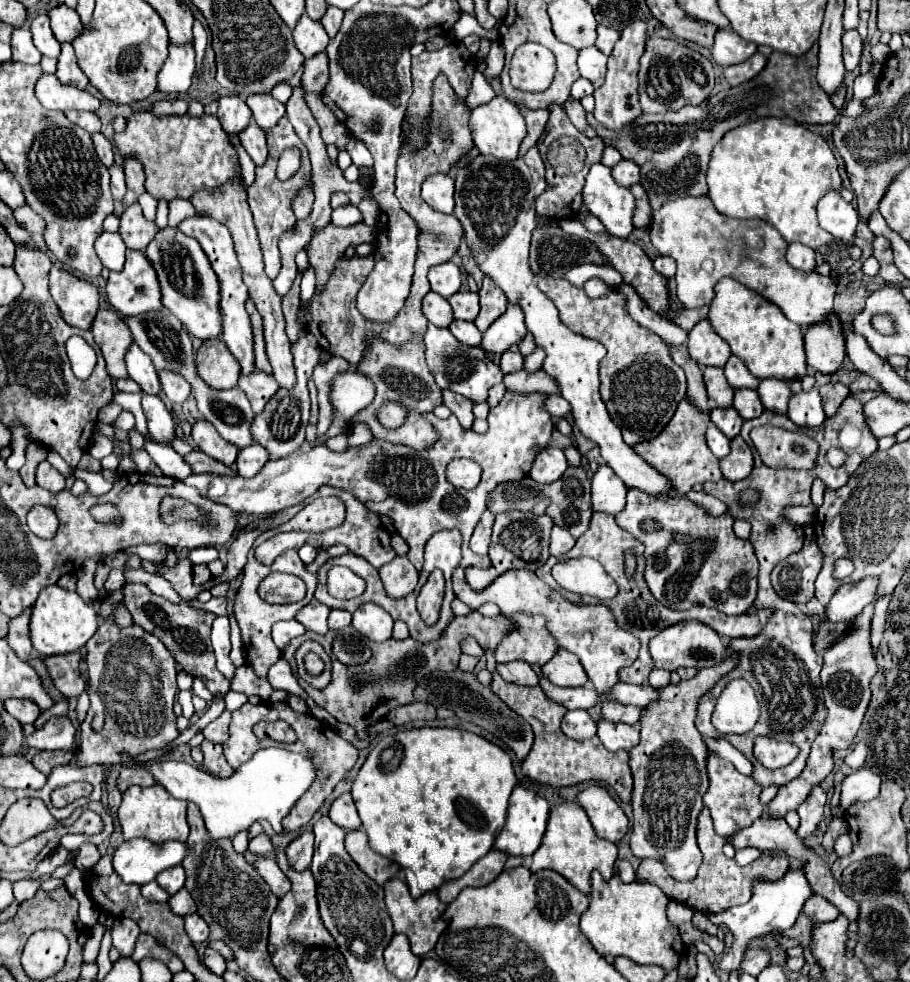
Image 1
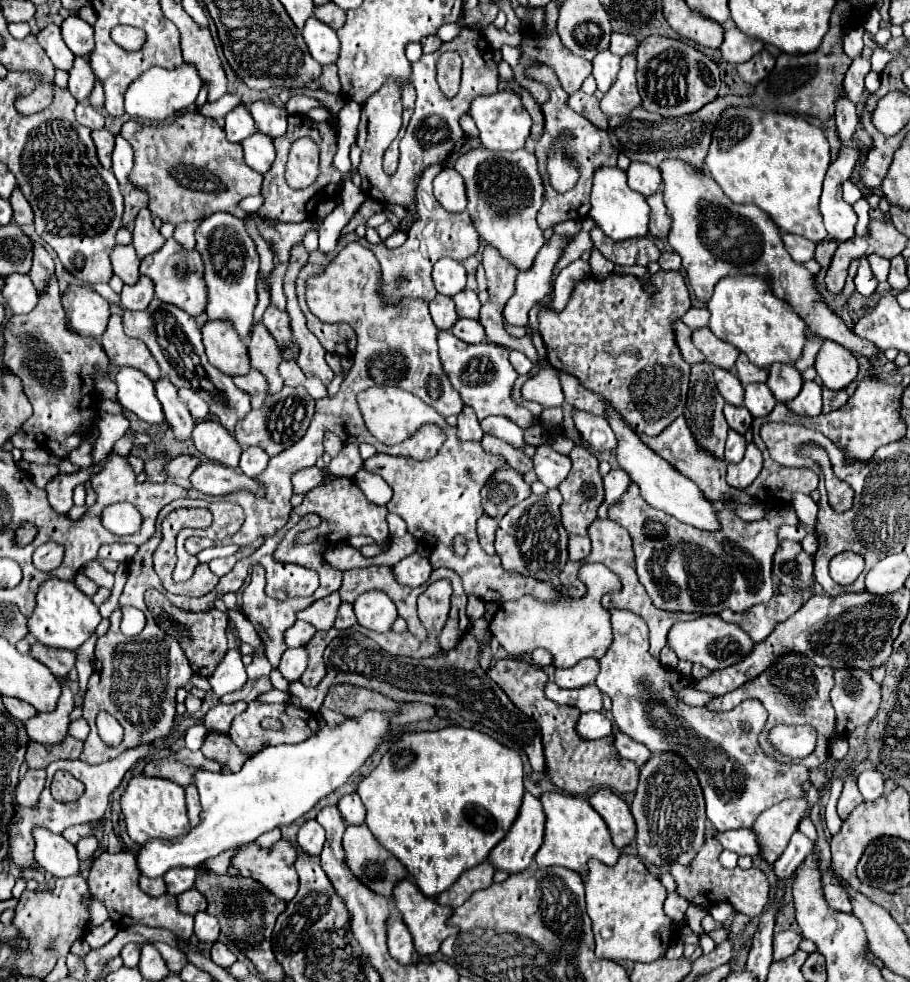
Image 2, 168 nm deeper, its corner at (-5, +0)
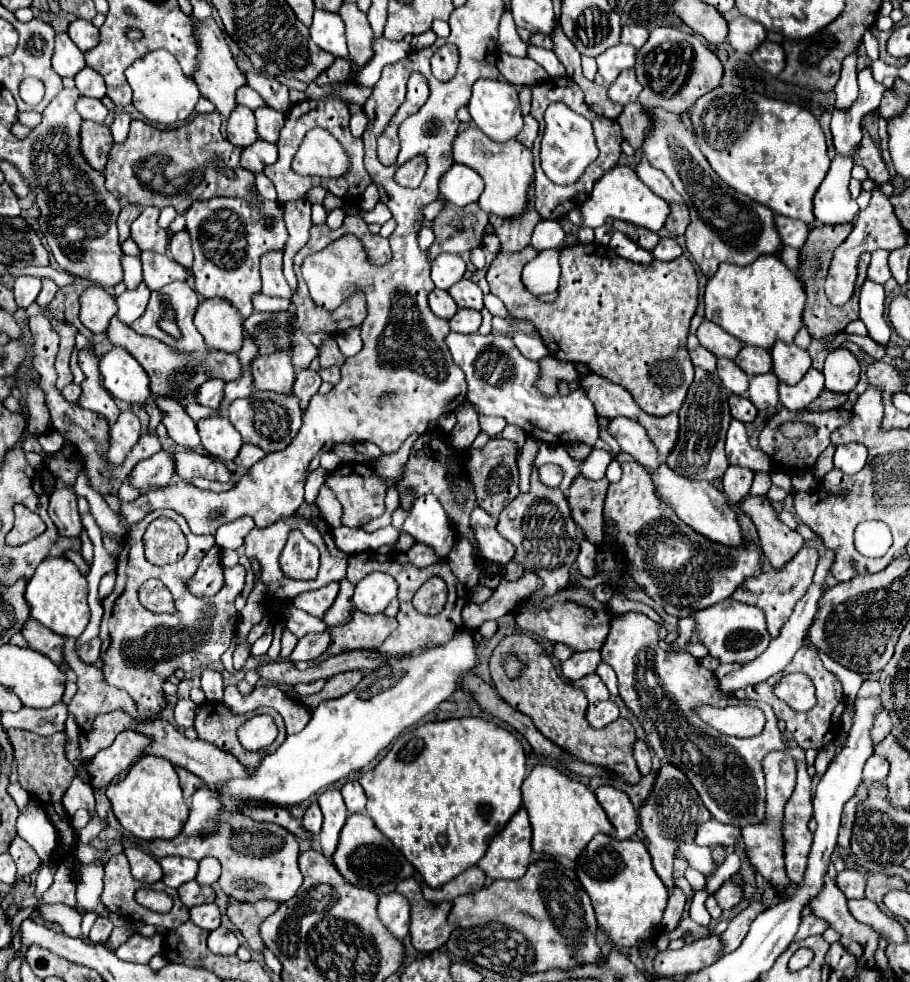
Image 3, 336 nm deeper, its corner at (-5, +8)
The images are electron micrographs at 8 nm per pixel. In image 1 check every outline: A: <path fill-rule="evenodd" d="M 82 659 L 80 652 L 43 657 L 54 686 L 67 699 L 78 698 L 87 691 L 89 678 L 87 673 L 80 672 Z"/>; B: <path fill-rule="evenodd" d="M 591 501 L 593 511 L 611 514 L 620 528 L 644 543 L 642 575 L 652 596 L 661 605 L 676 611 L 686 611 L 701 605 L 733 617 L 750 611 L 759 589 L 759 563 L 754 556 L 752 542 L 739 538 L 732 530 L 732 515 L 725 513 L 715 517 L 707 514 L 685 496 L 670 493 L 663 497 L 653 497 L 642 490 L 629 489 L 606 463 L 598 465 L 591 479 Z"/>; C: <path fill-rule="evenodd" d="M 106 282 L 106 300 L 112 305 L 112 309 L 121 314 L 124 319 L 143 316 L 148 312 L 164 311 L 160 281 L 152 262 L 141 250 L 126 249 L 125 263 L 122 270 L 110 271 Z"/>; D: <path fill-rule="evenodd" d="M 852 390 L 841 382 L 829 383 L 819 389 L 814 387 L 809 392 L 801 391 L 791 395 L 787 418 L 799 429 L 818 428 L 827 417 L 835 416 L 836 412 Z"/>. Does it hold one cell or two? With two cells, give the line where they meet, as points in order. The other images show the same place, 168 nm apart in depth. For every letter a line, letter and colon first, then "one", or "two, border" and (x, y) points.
A: one
B: two, border (628, 488), (625, 505), (615, 517)
C: one
D: two, border (819, 389), (822, 407), (827, 416)

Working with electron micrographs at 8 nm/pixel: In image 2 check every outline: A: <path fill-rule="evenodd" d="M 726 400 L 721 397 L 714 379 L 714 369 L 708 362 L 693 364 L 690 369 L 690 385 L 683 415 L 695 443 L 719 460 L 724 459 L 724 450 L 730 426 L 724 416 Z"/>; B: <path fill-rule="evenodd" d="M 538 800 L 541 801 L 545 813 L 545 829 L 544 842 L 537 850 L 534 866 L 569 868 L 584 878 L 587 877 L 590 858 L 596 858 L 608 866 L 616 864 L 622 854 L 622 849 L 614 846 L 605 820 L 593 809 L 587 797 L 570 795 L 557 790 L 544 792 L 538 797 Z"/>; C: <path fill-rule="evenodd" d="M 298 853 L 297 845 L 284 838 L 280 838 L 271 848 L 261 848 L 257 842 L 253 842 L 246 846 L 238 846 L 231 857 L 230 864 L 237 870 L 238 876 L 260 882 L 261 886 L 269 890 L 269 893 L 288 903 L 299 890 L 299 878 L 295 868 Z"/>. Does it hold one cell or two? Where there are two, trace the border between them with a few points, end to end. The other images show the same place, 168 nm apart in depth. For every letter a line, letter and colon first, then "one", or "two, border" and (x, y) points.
A: one
B: one
C: one

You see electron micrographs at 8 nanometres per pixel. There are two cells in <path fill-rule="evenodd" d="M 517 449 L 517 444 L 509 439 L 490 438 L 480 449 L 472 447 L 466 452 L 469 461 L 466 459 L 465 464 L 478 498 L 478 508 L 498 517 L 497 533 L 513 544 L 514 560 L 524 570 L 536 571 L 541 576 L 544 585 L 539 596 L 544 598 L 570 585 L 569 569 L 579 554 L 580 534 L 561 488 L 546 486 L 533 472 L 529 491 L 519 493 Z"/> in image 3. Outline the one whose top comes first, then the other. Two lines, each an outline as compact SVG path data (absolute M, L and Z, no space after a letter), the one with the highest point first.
M503 437L490 438L485 446L476 449L472 447L466 452L466 469L470 482L473 483L478 498L478 508L486 510L487 513L497 516L503 508L520 494L519 492L519 470L517 469L517 444Z
M535 472L531 474L530 483L527 494L518 494L497 515L496 530L502 538L513 544L514 560L524 570L536 571L541 576L544 585L539 596L544 598L570 585L569 569L575 565L579 554L580 534L561 488L546 486Z

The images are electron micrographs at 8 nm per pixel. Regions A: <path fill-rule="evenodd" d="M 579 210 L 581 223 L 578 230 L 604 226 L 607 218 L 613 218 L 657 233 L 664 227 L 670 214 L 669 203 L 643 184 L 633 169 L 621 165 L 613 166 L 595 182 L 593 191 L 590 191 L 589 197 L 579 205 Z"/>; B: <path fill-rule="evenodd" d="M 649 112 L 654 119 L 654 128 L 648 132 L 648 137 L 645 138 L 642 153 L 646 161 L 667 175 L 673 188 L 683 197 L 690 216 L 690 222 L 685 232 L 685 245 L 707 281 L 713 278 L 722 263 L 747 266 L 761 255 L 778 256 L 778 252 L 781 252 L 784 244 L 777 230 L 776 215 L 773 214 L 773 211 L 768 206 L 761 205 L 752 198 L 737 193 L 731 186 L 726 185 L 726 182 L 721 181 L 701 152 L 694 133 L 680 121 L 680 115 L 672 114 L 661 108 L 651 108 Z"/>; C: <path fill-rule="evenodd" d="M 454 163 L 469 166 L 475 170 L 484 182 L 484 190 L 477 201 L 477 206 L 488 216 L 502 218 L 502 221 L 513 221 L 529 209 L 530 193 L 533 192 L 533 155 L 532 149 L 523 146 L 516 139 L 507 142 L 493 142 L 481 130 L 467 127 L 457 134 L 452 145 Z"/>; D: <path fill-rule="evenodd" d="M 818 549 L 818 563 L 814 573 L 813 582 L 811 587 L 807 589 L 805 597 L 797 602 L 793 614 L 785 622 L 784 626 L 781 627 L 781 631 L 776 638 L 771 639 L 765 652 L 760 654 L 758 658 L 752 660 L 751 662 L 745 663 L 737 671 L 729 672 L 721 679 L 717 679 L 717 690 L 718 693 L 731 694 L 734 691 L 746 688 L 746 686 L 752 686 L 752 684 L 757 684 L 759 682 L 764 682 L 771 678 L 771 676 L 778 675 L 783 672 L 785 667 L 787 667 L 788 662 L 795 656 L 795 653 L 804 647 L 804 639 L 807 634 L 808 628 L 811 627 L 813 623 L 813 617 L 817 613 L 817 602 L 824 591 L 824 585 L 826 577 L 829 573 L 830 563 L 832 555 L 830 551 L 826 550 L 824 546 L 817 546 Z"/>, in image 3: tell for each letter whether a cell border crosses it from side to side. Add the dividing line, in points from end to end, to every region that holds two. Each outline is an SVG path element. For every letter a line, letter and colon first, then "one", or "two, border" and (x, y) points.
A: one
B: one
C: one
D: one

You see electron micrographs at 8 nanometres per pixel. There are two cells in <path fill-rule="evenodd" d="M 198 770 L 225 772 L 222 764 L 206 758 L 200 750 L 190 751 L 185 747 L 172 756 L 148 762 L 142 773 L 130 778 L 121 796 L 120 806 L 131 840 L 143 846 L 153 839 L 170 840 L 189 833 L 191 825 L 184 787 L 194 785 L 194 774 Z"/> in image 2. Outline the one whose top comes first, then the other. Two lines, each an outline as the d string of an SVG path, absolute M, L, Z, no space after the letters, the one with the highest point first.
M186 747L167 758L148 762L143 769L144 776L166 778L180 786L194 785L194 774L198 770L225 772L224 766L206 758L200 750L190 751Z
M135 774L121 796L121 812L129 838L139 846L153 839L170 840L184 836L191 829L187 816L186 796L184 786L177 785L166 778Z

